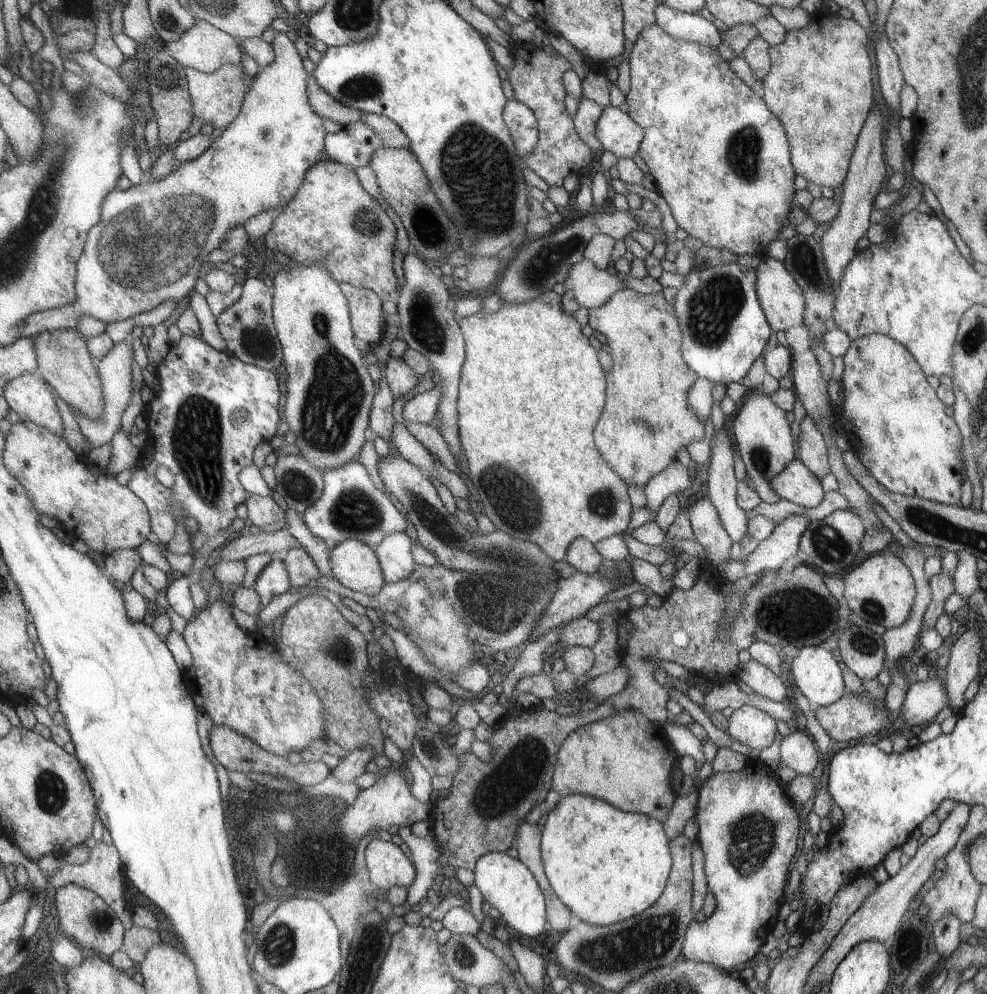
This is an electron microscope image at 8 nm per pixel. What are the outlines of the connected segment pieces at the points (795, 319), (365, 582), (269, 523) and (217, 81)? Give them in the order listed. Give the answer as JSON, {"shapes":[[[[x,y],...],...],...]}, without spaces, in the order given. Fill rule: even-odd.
{"shapes":[[[[764,256],[763,261],[755,268],[758,274],[759,301],[767,314],[772,330],[786,330],[802,324],[802,314],[806,306],[806,296],[791,271],[783,261]]],[[[347,539],[331,551],[324,552],[330,556],[334,577],[343,586],[364,596],[380,594],[386,579],[373,547],[359,540]]],[[[250,495],[247,523],[255,524],[261,531],[273,533],[287,527],[287,515],[272,496]]],[[[224,64],[220,70],[211,73],[203,73],[199,70],[187,68],[188,70],[188,90],[191,94],[192,110],[202,124],[212,124],[214,128],[227,128],[236,116],[240,114],[243,106],[244,96],[250,90],[253,78],[248,78],[241,66],[234,64]]]]}

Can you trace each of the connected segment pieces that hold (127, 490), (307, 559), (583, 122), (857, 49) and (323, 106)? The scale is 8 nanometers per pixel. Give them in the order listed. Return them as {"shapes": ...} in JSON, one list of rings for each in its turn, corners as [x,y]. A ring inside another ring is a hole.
{"shapes":[[[[23,421],[12,426],[7,434],[7,444],[4,452],[6,466],[16,478],[20,479],[20,482],[24,482],[41,516],[48,514],[56,518],[67,533],[75,538],[82,538],[94,552],[102,552],[105,555],[120,549],[136,549],[146,541],[150,534],[151,515],[147,503],[132,488],[118,482],[118,478],[112,476],[108,470],[98,468],[89,459],[84,462],[64,436],[54,434],[52,430],[40,424]]],[[[304,547],[283,553],[282,562],[288,568],[288,576],[294,588],[310,585],[313,579],[320,578],[321,572],[316,566],[315,559]]],[[[583,97],[579,99],[579,107],[576,111],[576,114],[573,116],[575,121],[575,128],[579,132],[580,138],[584,140],[591,147],[592,156],[597,157],[597,162],[599,163],[599,157],[602,154],[603,146],[596,134],[596,125],[600,115],[604,112],[604,107],[597,104],[594,100],[589,99],[587,97]]],[[[828,6],[812,14],[812,20],[802,30],[790,29],[784,42],[771,46],[771,69],[763,78],[764,94],[771,111],[783,122],[791,142],[792,162],[796,174],[809,183],[834,190],[846,180],[850,156],[854,156],[859,134],[872,106],[872,62],[868,54],[868,34],[854,19],[845,19],[830,11]]],[[[314,76],[308,78],[307,96],[312,110],[315,110],[316,114],[320,114],[320,118],[330,119],[341,125],[361,121],[362,116],[366,114],[364,110],[356,110],[356,108],[350,108],[350,106],[344,106],[342,102],[338,102],[336,98],[318,86]]]]}

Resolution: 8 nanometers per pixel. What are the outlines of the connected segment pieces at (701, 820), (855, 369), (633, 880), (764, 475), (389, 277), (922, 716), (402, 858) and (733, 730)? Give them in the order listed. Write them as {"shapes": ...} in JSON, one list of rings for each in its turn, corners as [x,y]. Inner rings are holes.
{"shapes":[[[[759,761],[738,772],[706,770],[697,787],[697,841],[704,852],[708,890],[717,904],[712,916],[688,926],[680,953],[683,959],[732,970],[758,952],[774,926],[768,920],[778,918],[784,878],[798,848],[800,815],[775,770]]],[[[874,333],[852,340],[843,360],[844,402],[833,407],[834,417],[864,468],[890,492],[960,504],[962,432],[946,414],[946,405],[928,384],[915,355],[890,336]]],[[[583,794],[560,797],[542,828],[540,850],[544,872],[556,896],[582,921],[598,926],[638,916],[654,905],[663,896],[672,868],[668,838],[659,819],[620,810],[604,799]]],[[[752,391],[738,404],[739,409],[728,422],[736,452],[742,457],[754,490],[766,504],[776,504],[781,498],[770,488],[772,476],[776,476],[794,461],[794,440],[790,434],[790,424],[786,422],[786,412],[772,402],[770,394]]],[[[327,158],[316,162],[307,170],[306,180],[300,186],[299,192],[285,206],[284,212],[277,216],[270,232],[262,240],[260,252],[270,250],[275,255],[278,252],[288,254],[293,261],[306,266],[320,262],[336,282],[384,294],[384,292],[394,292],[398,288],[392,266],[394,242],[396,242],[394,222],[390,220],[380,202],[362,188],[356,176],[356,168]]],[[[938,679],[916,681],[907,690],[900,716],[910,728],[914,725],[925,726],[936,719],[940,710],[948,705],[946,688]]],[[[375,835],[365,843],[364,851],[369,879],[379,888],[385,891],[394,886],[409,888],[414,882],[414,864],[392,841],[386,842]]],[[[742,705],[734,709],[728,720],[728,734],[734,741],[759,752],[772,744],[776,720],[755,706]]]]}

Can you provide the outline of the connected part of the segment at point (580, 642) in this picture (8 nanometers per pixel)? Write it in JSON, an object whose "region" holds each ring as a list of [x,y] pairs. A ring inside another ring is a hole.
{"region":[[[583,616],[582,618],[571,620],[564,625],[564,630],[560,634],[560,640],[556,642],[556,645],[592,648],[598,642],[600,634],[602,634],[600,622],[594,622],[594,620]]]}

